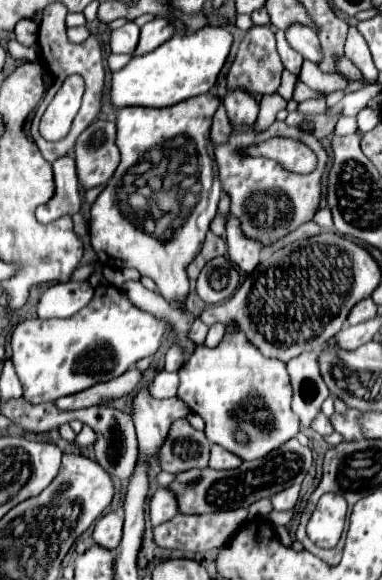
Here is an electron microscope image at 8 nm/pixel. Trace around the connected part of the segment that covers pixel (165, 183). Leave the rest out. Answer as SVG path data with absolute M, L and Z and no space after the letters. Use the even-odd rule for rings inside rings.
M205 93L181 101L173 107L151 109L151 107L123 107L117 111L117 147L121 149L121 163L113 177L107 181L107 187L95 199L91 207L89 235L91 245L101 261L107 267L133 267L141 275L151 277L157 283L157 291L171 307L185 307L189 297L189 277L185 273L187 265L201 251L209 223L217 215L219 193L213 191L213 179L217 175L213 143L209 139L211 121L219 109L219 97ZM157 193L167 197L167 213L151 213L153 197Z

